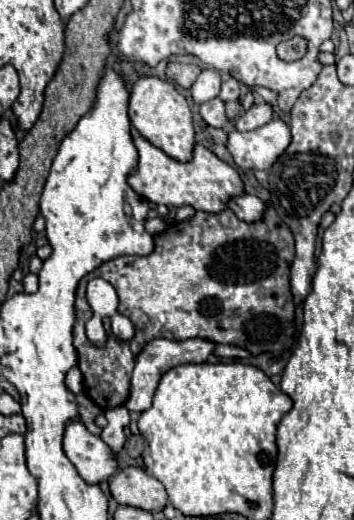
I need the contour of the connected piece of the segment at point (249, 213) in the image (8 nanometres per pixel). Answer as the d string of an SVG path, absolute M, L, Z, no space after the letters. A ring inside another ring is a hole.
M244 194L240 198L232 198L228 202L228 208L244 222L256 222L260 220L260 216L264 216L264 208L266 204L256 198L256 196L250 196L250 194Z

